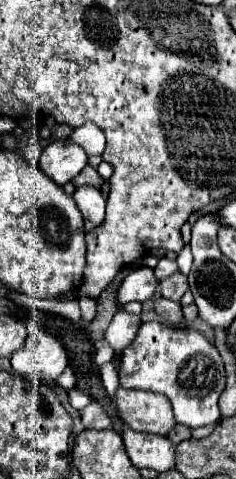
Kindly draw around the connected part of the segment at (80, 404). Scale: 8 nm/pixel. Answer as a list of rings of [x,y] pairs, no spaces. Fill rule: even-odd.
[[[72,388],[72,390],[68,390],[68,404],[70,404],[74,410],[82,410],[84,406],[90,404],[90,398],[88,398],[84,392]]]

